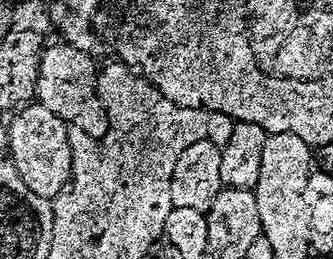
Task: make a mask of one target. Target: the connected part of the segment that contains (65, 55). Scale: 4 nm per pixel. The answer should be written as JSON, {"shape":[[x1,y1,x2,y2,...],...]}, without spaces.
{"shape":[[58,41,50,47,44,46,40,57,40,73,37,99,45,105,45,109,57,113,57,117,61,117,68,125,81,127,91,132,105,133,105,129,109,125,109,120,105,114,104,104,101,102,99,92,97,90,97,66,96,60,92,56,87,55,81,49,72,47,66,41]]}

